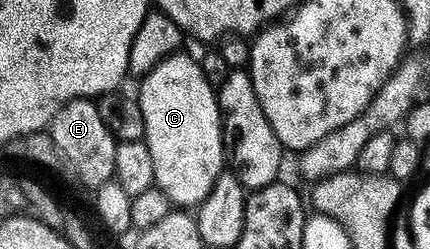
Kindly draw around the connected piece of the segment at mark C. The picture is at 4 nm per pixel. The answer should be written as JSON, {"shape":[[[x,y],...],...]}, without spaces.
{"shape":[[[174,51],[156,67],[140,78],[141,93],[136,94],[145,120],[145,145],[151,151],[155,167],[153,180],[177,207],[196,207],[211,191],[215,179],[227,165],[225,138],[221,132],[221,108],[217,105],[214,86],[206,77],[198,58],[188,57],[185,51]]]}

